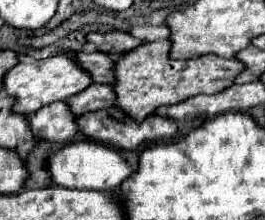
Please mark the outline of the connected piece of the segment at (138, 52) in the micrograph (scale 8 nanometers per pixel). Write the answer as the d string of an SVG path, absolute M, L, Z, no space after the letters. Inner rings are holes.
M158 39L158 41L146 41L140 47L132 49L130 53L126 53L122 59L116 61L116 105L120 109L124 109L132 119L136 121L144 121L148 115L152 115L158 107L162 105L174 105L180 103L188 97L194 95L214 95L218 91L224 91L228 87L234 85L236 77L244 71L244 63L236 61L236 59L226 59L226 57L218 57L218 55L204 55L204 57L196 57L196 59L186 59L186 61L176 61L170 57L170 39Z

